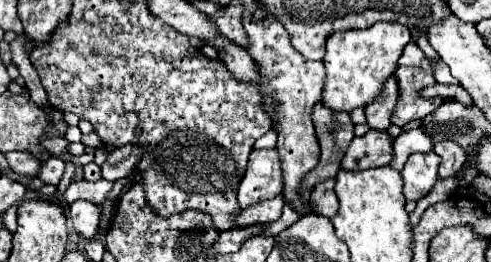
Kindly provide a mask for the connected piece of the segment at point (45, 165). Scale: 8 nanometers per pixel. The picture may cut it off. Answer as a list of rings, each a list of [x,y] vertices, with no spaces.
[[[50,156],[46,162],[42,162],[42,166],[40,166],[40,180],[44,182],[44,184],[58,184],[60,182],[60,178],[62,178],[62,174],[64,174],[64,162],[60,160],[60,158],[56,158],[56,156]]]

